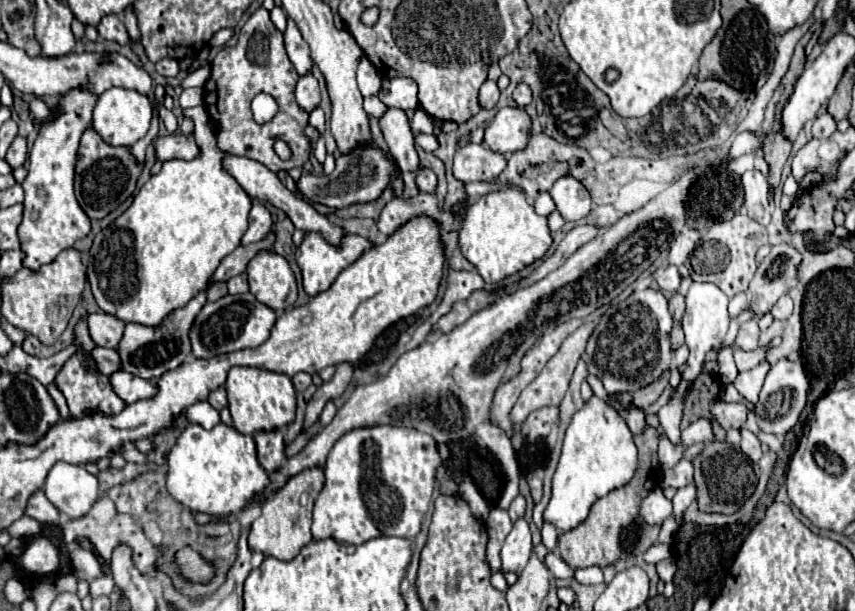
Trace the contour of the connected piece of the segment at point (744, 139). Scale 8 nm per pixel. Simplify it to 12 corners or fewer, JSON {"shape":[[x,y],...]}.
{"shape":[[740,132],[728,158],[754,154],[758,138],[752,132]]}

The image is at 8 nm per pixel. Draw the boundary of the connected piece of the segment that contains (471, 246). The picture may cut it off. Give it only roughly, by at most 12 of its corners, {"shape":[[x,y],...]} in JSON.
{"shape":[[524,192],[470,204],[462,256],[494,286],[544,258],[548,220]]}

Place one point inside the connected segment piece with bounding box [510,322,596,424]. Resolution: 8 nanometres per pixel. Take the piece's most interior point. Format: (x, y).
(548, 389)

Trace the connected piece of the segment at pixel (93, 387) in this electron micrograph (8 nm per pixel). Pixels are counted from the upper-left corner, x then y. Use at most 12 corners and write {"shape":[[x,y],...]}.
{"shape":[[86,318],[74,326],[78,352],[54,382],[70,416],[118,414],[126,402],[96,368]]}

